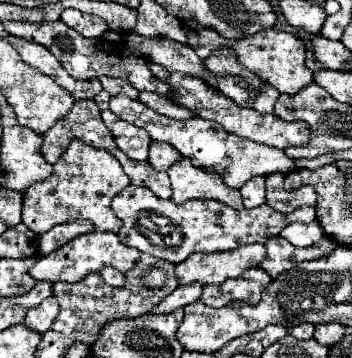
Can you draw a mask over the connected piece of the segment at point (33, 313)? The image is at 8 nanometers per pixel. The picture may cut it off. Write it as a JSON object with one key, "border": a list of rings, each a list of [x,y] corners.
{"border":[[[49,297],[49,299],[45,299],[39,307],[27,311],[27,315],[25,315],[25,325],[27,325],[27,327],[33,327],[33,331],[45,333],[45,331],[49,331],[49,327],[53,325],[57,313],[59,313],[57,299]]]}

